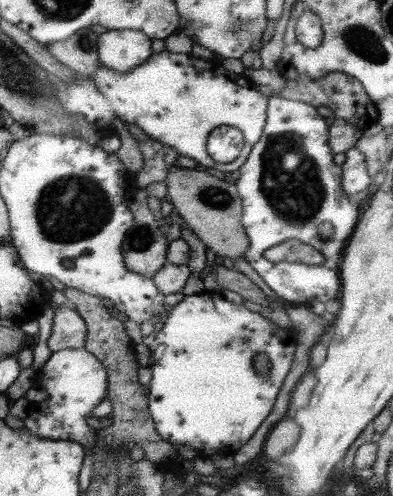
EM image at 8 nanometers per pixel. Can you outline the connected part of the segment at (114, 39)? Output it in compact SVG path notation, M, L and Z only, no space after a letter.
M110 30L99 34L97 53L102 65L127 73L148 60L152 40L139 30Z

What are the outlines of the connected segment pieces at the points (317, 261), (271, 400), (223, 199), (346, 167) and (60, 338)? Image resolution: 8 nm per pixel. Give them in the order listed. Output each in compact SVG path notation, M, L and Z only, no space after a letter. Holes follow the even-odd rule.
M290 238L267 248L264 256L272 262L287 260L288 262L303 262L310 266L325 266L326 264L324 255L319 250L310 244L300 242L298 238Z
M208 290L186 295L182 302L172 307L164 326L154 335L148 400L156 433L176 447L186 445L194 448L205 459L217 451L233 454L254 436L272 412L278 391L292 368L298 346L294 330L282 329L270 319L246 309L243 304L228 302L221 293ZM256 354L266 354L270 358L272 370L268 376L258 376L252 370L252 358Z
M173 164L164 180L168 187L167 206L183 218L187 227L211 248L217 256L228 256L233 261L245 254L249 240L241 223L243 206L235 184L218 179L206 171L184 169Z
M355 146L349 148L346 152L346 160L341 165L343 191L350 196L367 189L373 182L373 178L368 174L364 154Z
M58 306L54 310L54 319L52 320L52 331L48 340L48 348L51 352L65 348L84 348L87 327L75 309Z

